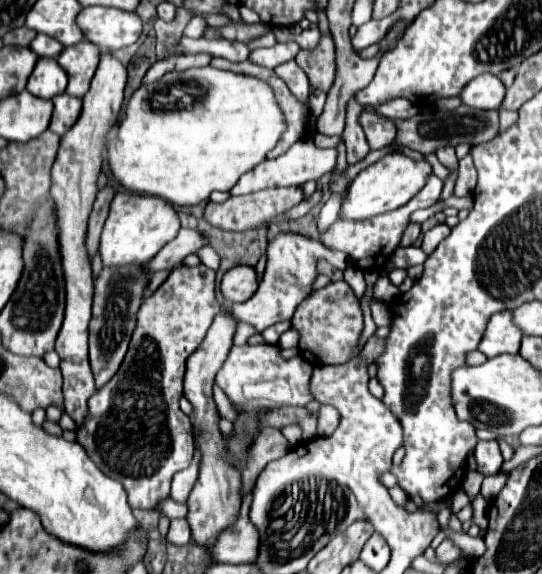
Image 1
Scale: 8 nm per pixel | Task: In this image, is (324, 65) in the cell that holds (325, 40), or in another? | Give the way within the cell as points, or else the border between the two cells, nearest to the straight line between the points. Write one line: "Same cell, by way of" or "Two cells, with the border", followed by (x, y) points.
Same cell, by way of (326, 57)

